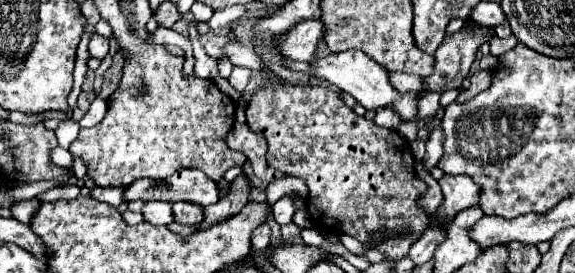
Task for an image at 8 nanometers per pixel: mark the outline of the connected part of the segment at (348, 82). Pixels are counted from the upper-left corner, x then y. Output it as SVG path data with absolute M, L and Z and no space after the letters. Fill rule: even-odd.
M351 50L351 52L337 52L337 54L329 54L325 58L315 60L313 64L309 62L295 62L295 60L281 60L283 66L295 70L295 72L307 72L311 76L317 76L321 80L327 80L329 84L337 86L339 90L351 94L365 110L377 110L383 106L393 106L393 110L403 118L409 120L411 116L417 114L417 94L409 92L409 94L399 94L387 78L387 70L383 66L379 66L375 60L371 60L369 56L365 56L361 50Z

